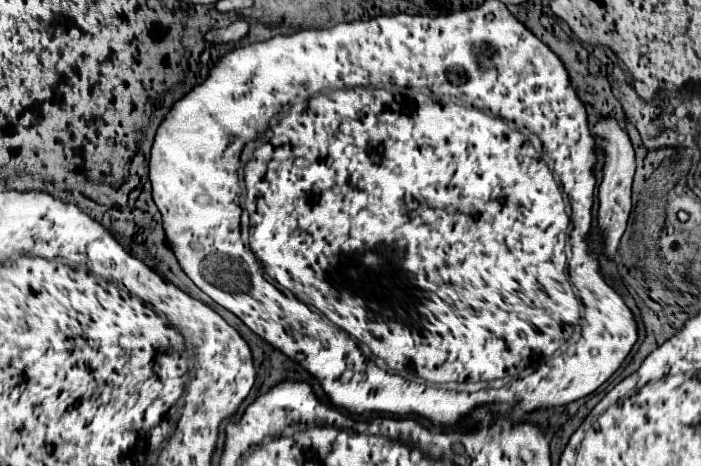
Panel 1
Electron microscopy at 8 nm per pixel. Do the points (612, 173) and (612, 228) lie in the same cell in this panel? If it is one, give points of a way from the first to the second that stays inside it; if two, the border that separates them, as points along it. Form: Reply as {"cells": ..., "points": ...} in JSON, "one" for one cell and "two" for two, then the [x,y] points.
{"cells":"one","points":[[607,223]]}

